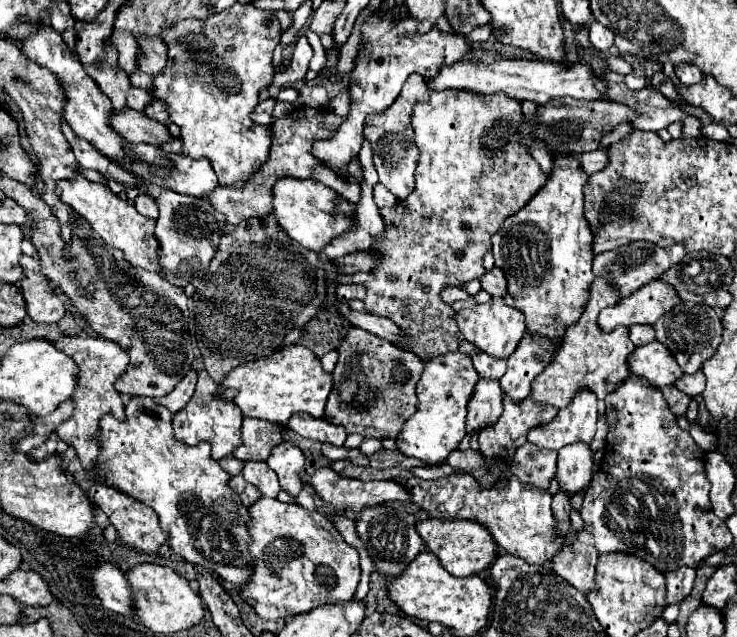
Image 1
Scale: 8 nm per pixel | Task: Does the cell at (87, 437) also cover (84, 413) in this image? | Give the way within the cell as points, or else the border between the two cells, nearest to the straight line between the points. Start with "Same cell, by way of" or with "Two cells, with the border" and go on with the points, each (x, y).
Same cell, by way of (84, 425)

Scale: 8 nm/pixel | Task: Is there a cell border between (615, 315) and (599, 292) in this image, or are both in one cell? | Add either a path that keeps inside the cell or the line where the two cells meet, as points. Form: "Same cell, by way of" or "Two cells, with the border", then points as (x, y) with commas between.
Two cells, with the border (620, 299), (615, 305), (610, 305), (602, 312), (599, 312), (596, 323), (606, 333), (612, 332), (618, 327), (627, 327), (628, 329)

